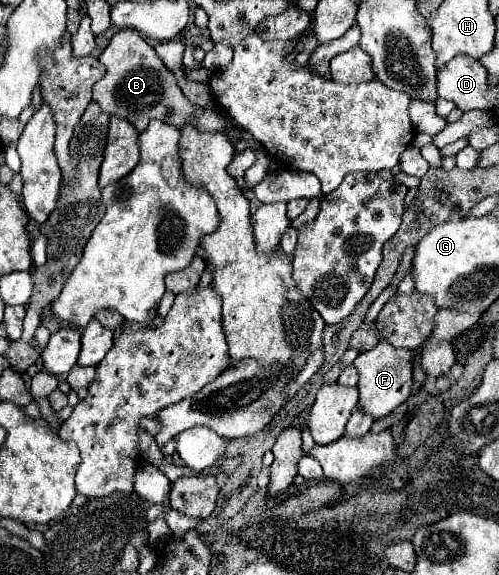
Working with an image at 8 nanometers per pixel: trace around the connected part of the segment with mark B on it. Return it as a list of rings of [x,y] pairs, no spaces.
[[[118,30],[106,46],[104,56],[100,56],[100,62],[106,66],[106,74],[94,84],[94,102],[100,104],[102,112],[126,118],[138,132],[144,132],[148,122],[154,118],[180,128],[190,116],[194,116],[194,122],[200,130],[224,130],[224,124],[216,112],[194,106],[182,94],[174,74],[164,66],[152,44],[144,40],[138,30]]]

